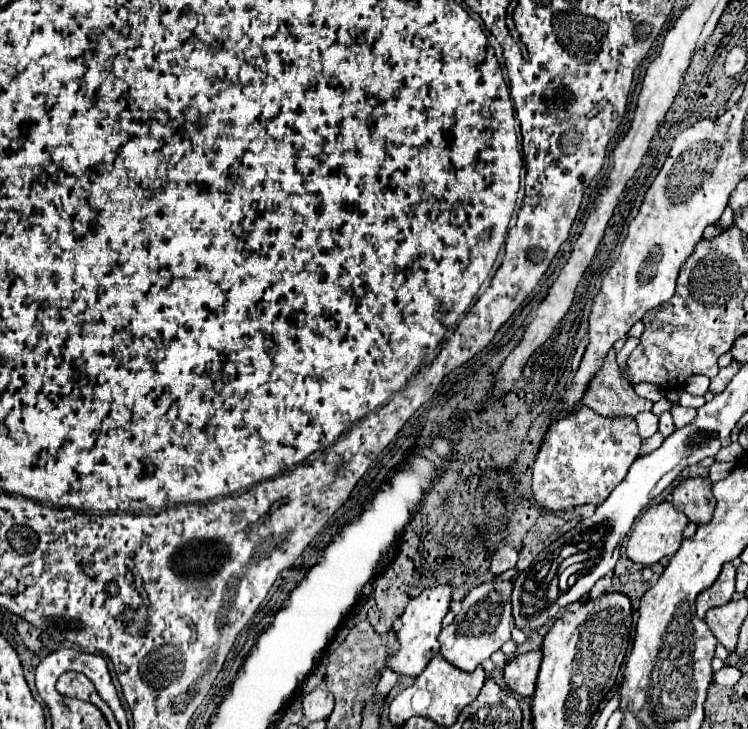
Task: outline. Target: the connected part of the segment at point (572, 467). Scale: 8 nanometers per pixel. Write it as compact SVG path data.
M580 406L578 412L556 422L546 432L534 462L534 500L550 512L576 508L582 504L600 506L612 488L624 480L628 468L638 458L640 442L642 438L632 416L604 418L588 406Z

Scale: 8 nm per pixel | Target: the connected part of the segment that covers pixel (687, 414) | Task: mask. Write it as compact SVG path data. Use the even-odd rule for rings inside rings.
M676 404L670 412L672 412L672 416L674 416L676 428L684 428L686 424L690 424L690 422L696 418L696 410L694 410L694 408L684 408L684 406L680 406L680 404Z

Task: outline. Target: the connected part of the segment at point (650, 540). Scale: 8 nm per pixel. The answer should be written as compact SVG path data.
M670 502L652 504L634 524L634 530L632 530L628 546L626 546L628 558L638 564L644 564L644 566L656 564L662 558L672 558L680 548L680 534L686 528L686 524L688 524L688 518L682 512L678 512Z

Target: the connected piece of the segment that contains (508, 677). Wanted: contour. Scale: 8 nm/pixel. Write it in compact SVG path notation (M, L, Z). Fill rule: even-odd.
M526 652L514 656L504 668L504 680L508 688L520 696L532 696L540 670L542 652Z

